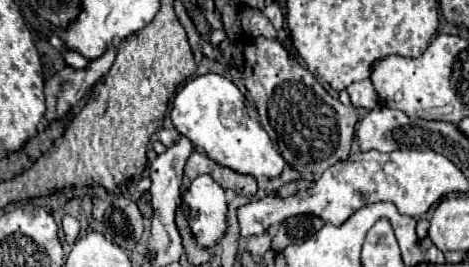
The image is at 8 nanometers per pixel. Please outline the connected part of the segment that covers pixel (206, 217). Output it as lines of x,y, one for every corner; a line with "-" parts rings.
211,175
193,179
183,205
189,209
189,227
203,249
213,247
227,231
227,201
225,191

